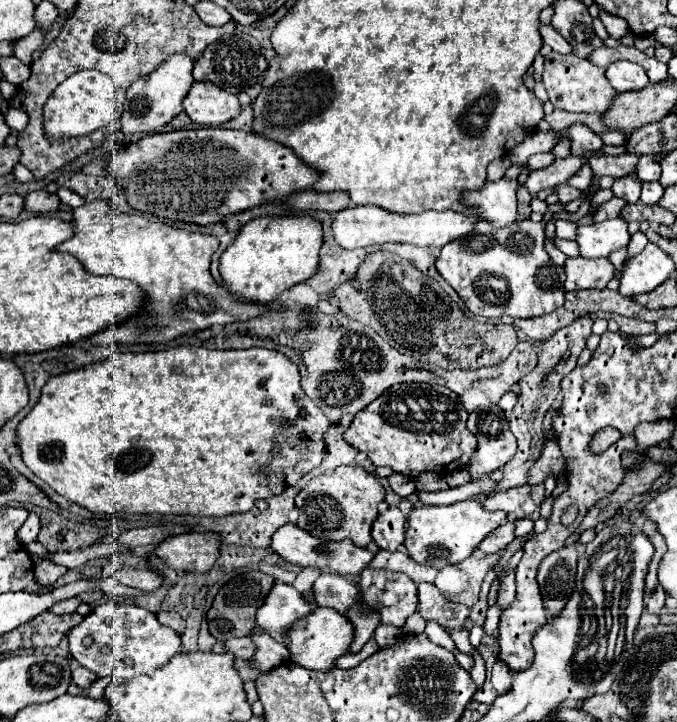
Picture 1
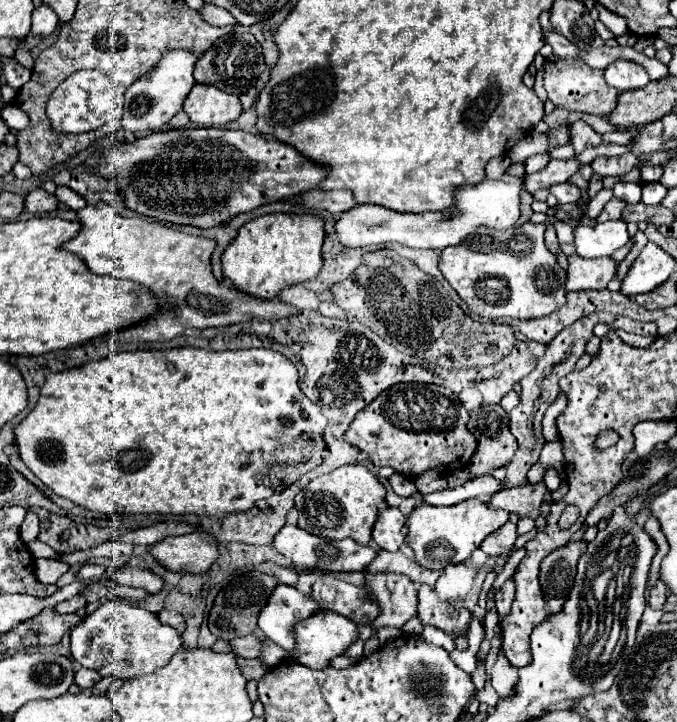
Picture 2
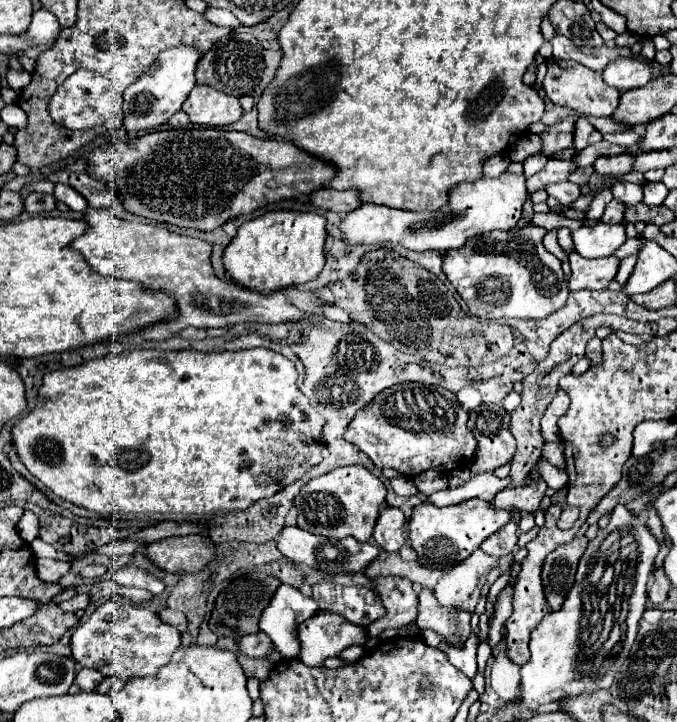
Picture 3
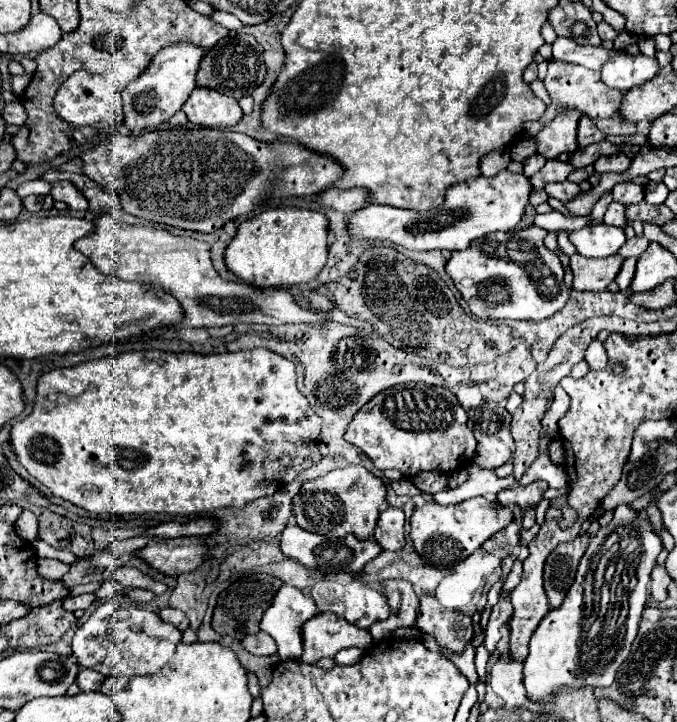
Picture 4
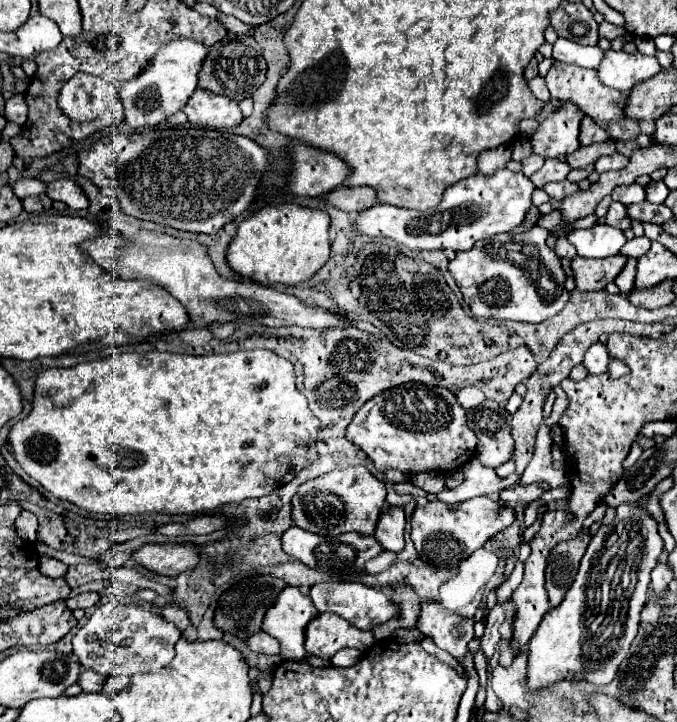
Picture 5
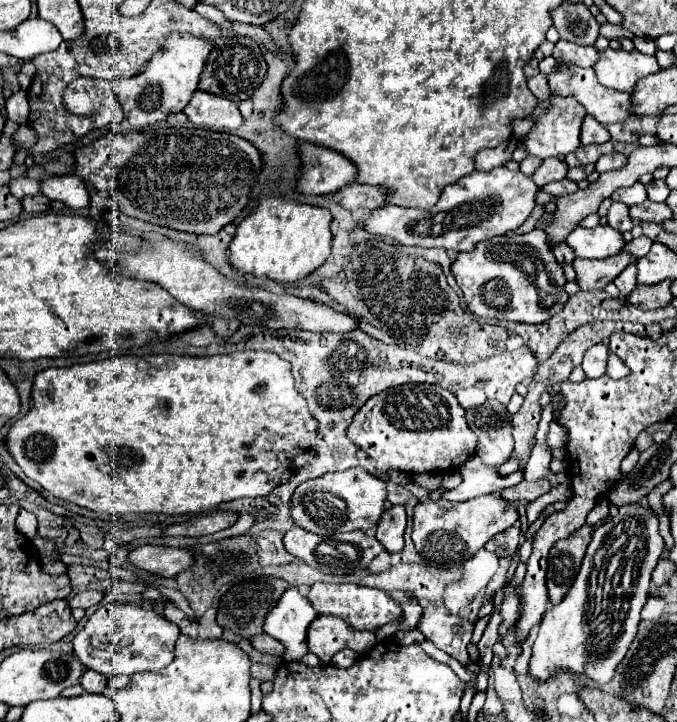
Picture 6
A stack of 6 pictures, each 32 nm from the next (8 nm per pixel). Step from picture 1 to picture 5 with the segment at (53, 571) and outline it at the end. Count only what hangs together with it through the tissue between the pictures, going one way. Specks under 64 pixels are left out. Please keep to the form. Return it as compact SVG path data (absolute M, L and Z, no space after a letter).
M48 556L40 558L40 572L44 572L50 578L60 578L60 576L66 574L66 570L68 570L68 566L62 564L60 560L54 560L54 558L48 558Z

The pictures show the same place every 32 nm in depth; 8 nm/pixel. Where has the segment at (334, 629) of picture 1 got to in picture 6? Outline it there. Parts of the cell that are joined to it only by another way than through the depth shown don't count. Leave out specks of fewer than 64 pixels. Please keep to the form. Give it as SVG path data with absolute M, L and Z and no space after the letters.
M318 616L318 618L314 618L312 626L308 628L308 650L320 658L320 664L330 664L332 656L338 650L350 648L358 654L364 654L364 652L372 650L374 644L376 644L374 632L352 632L352 628L348 628L348 624L344 626L342 620L336 620L334 616Z

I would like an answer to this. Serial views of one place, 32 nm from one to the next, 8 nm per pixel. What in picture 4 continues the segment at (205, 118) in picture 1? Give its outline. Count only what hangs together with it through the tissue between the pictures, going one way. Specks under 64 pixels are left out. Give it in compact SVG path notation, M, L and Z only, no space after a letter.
M194 88L190 98L182 108L188 120L202 128L232 128L242 120L242 110L238 100L232 100L210 88Z

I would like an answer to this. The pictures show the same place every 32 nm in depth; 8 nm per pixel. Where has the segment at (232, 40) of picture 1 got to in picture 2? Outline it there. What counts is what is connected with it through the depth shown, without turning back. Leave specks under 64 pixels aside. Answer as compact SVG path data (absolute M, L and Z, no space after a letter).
M232 32L216 40L216 44L212 44L212 48L198 58L194 78L198 84L210 84L228 94L240 96L240 94L248 94L258 84L258 78L262 76L264 68L266 64L260 42L250 32Z

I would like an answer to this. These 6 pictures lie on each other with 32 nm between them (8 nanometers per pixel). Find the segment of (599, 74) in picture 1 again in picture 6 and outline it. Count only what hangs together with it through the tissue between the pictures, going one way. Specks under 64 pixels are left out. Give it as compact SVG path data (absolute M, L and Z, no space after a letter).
M558 64L550 74L548 74L548 86L554 94L560 96L574 96L588 114L592 114L600 124L620 124L628 118L634 116L632 110L632 94L630 92L616 92L612 88L604 88L600 82L596 82L596 74L592 68L580 68L580 66L566 66Z

